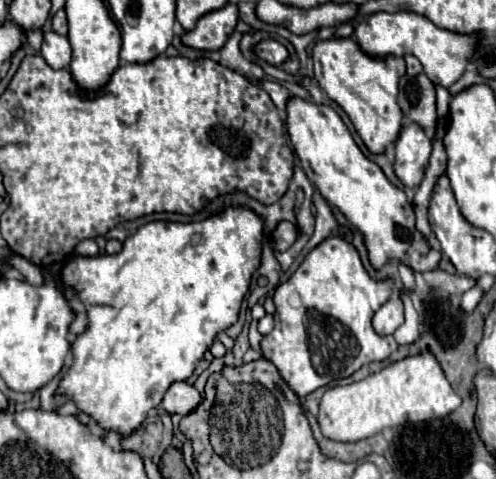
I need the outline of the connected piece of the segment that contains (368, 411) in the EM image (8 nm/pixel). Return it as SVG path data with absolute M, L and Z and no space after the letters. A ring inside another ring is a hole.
M424 350L416 356L406 356L398 362L392 362L386 368L382 368L380 372L370 374L360 382L328 388L320 402L318 422L320 422L322 434L326 438L336 440L336 442L356 442L356 440L378 434L382 428L392 428L392 426L398 426L404 422L420 422L420 420L430 420L436 416L446 416L452 410L456 410L458 406L460 406L460 398L452 390L450 382L446 380L442 366L438 364L438 360L434 358L434 354L430 350Z

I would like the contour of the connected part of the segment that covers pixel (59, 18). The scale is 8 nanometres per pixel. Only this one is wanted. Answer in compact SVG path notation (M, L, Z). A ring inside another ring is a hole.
M60 8L54 16L52 16L52 28L54 28L54 32L58 32L58 34L66 34L68 32L68 26L66 26L66 12Z

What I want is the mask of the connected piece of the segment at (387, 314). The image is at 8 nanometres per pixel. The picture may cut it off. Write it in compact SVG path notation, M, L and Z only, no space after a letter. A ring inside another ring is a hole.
M392 296L372 318L374 330L380 336L392 334L398 326L404 324L404 308L402 308L402 300L398 296Z

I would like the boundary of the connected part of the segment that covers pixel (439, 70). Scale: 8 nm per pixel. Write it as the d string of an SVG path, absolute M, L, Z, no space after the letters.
M374 12L356 26L354 36L360 48L370 56L382 58L388 54L394 56L414 54L422 62L426 76L436 86L444 86L444 88L450 88L464 74L480 40L480 34L458 34L458 32L442 30L434 26L428 18L414 12L396 12L396 14Z

